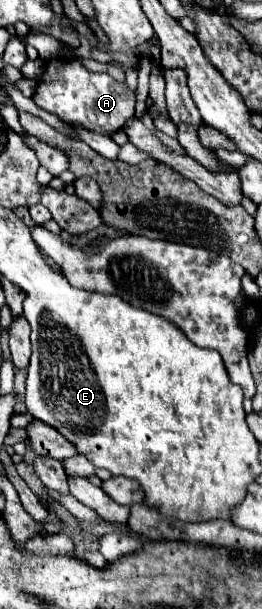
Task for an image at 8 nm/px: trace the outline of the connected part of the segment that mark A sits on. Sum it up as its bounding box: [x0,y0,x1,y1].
[34,59,136,133]

